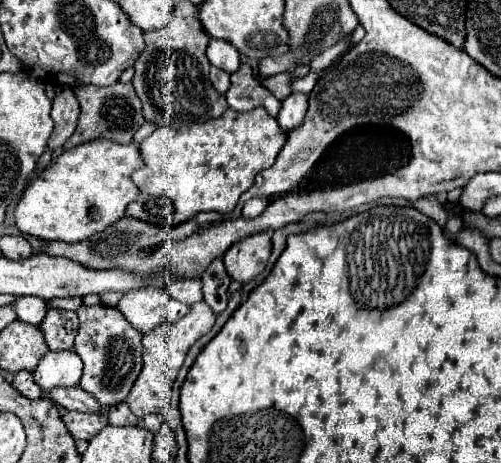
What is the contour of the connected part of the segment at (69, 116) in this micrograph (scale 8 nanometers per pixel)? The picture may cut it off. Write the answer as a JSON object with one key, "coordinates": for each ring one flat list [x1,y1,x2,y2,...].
{"coordinates":[[69,86,57,88,55,100,53,100,53,112,51,112,55,128,47,142,47,146,51,150,57,150,59,146,63,146,67,142,67,138,73,134,73,130,77,126,77,116,79,116,79,102,73,96,73,88,69,88]]}

